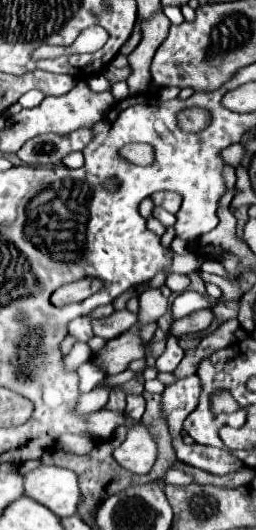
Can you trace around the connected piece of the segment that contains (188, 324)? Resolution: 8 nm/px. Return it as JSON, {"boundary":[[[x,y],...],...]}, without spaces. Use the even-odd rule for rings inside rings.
{"boundary":[[[197,310],[195,314],[189,314],[181,320],[175,320],[171,324],[171,334],[175,336],[181,336],[181,334],[199,334],[199,332],[205,332],[211,322],[213,322],[213,310]]]}

